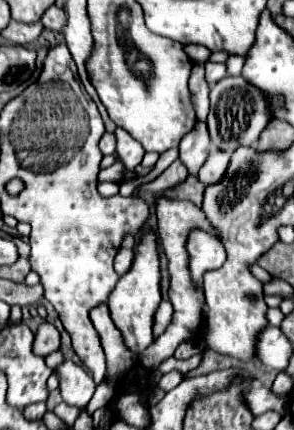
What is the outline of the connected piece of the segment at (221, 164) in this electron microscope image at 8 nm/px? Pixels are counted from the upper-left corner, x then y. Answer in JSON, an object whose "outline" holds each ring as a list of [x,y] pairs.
{"outline":[[[211,149],[207,161],[203,163],[203,169],[199,169],[199,173],[197,173],[197,177],[201,179],[201,183],[209,185],[209,183],[217,181],[217,177],[221,177],[225,173],[229,159],[231,159],[231,155],[227,151]]]}

